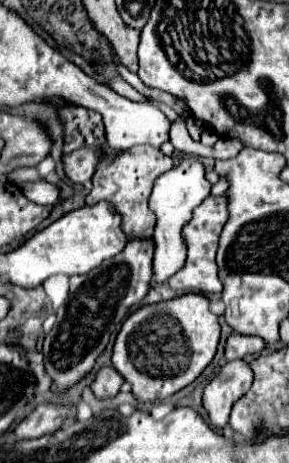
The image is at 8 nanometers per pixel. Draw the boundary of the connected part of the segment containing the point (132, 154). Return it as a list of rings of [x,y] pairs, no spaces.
[[[139,145],[127,151],[117,153],[111,161],[103,159],[97,165],[97,171],[93,173],[93,189],[89,191],[89,195],[85,197],[85,205],[95,205],[99,201],[109,201],[121,215],[123,219],[123,233],[129,239],[141,239],[141,237],[151,237],[153,235],[153,225],[155,225],[155,217],[153,211],[147,205],[149,193],[153,189],[153,181],[167,173],[169,169],[173,169],[173,159],[165,153],[161,153],[161,149],[149,147],[149,145]]]

